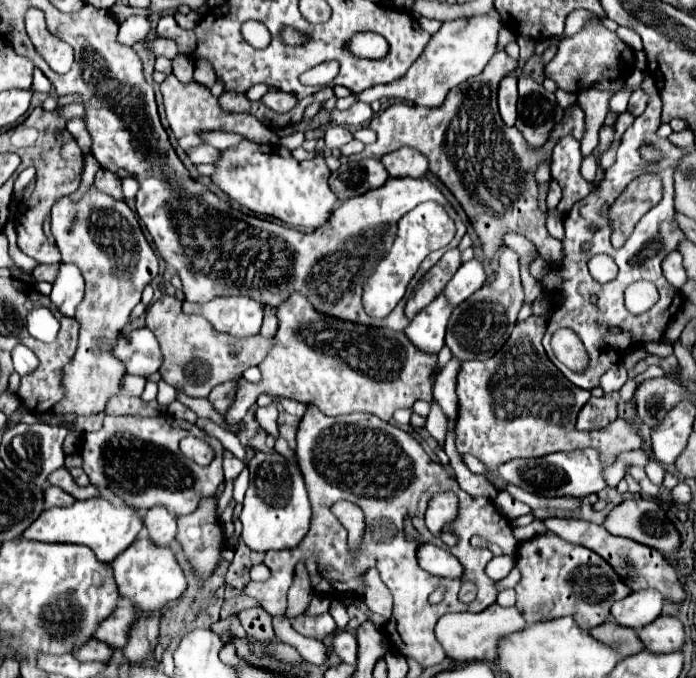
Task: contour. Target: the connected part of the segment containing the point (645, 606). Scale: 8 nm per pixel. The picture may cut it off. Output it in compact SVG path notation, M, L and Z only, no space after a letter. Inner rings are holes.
M645 589L627 595L611 607L611 619L623 627L641 629L653 623L663 609L663 595L655 589Z

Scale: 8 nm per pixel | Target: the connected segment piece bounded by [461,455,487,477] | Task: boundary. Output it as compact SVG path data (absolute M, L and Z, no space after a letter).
M461 455L461 459L463 459L463 463L467 465L467 469L469 469L471 473L487 477L487 467L483 467L483 465L481 465L481 461L477 461L477 459L475 459L475 457L471 457L471 455Z

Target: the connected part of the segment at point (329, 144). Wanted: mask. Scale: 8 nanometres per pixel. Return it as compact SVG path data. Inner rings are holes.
M329 125L325 131L325 147L327 149L341 149L353 139L353 133L341 125Z

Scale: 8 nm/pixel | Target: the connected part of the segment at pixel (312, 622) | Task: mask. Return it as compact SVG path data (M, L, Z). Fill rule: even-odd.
M303 613L303 615L293 617L291 625L293 625L295 631L299 631L305 637L321 637L323 639L323 637L333 635L337 631L337 625L335 625L335 621L329 613L317 615L317 617L311 617L311 615Z

